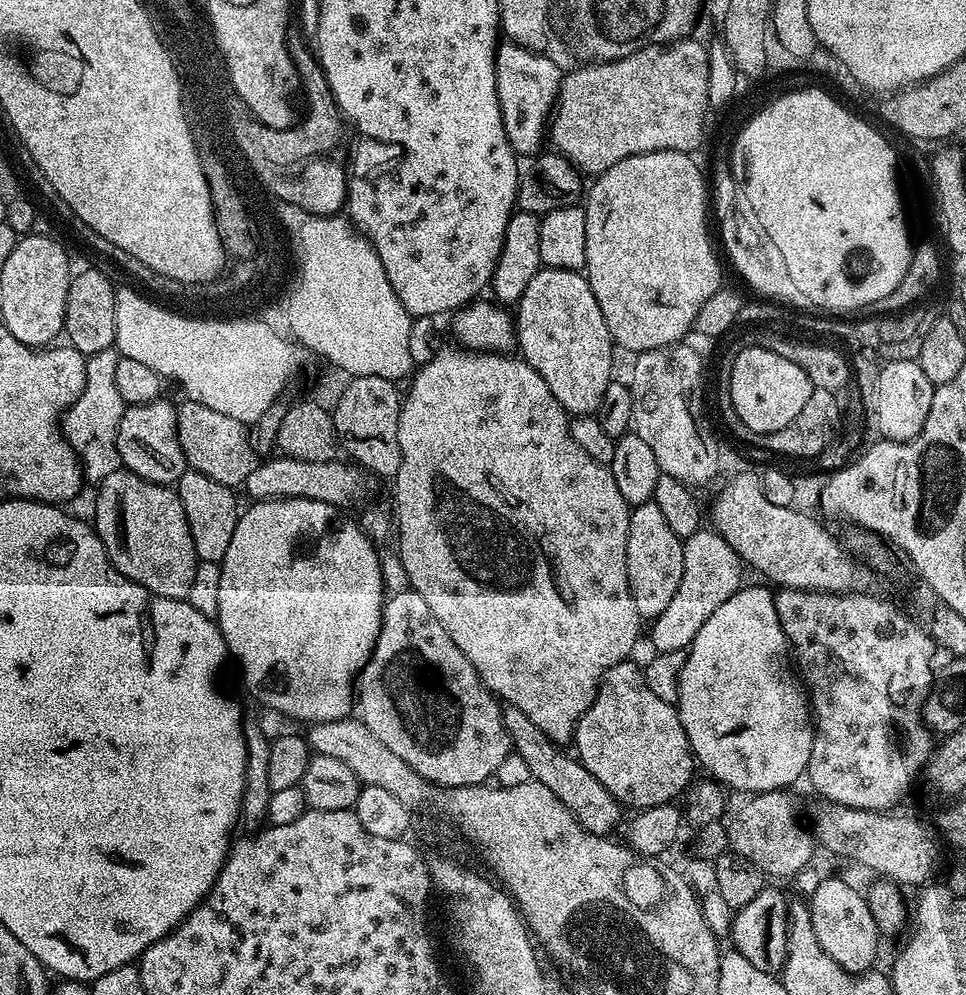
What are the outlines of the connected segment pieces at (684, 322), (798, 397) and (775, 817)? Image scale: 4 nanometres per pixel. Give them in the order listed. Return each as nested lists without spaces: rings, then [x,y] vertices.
[[[647,152],[646,154],[638,154],[637,156],[631,156],[630,158],[622,158],[614,166],[607,168],[605,172],[599,173],[595,177],[596,180],[592,184],[592,189],[587,189],[586,199],[583,201],[582,207],[584,210],[584,217],[586,218],[586,262],[584,268],[586,269],[586,275],[590,282],[590,290],[594,290],[594,298],[598,298],[598,306],[602,310],[602,318],[606,318],[606,326],[610,330],[612,335],[613,345],[625,348],[626,351],[632,352],[631,354],[639,354],[641,352],[649,352],[655,348],[665,348],[671,344],[679,344],[685,339],[684,336],[689,331],[693,331],[696,319],[698,318],[698,310],[702,310],[702,305],[706,303],[706,298],[710,298],[710,294],[717,292],[722,287],[722,280],[720,280],[720,264],[716,261],[716,252],[712,249],[712,240],[708,237],[708,212],[710,216],[710,188],[704,185],[704,176],[700,173],[698,165],[692,161],[693,157],[687,152]]]
[[[743,349],[733,359],[732,365],[736,367],[732,404],[740,424],[748,427],[749,433],[770,434],[782,430],[797,417],[810,399],[813,386],[802,366],[794,366],[790,358],[782,358],[782,354],[774,354],[773,350]]]
[[[787,791],[762,792],[753,795],[736,812],[736,817],[732,821],[727,821],[729,834],[729,849],[742,854],[746,862],[754,862],[758,870],[763,872],[765,877],[772,876],[796,876],[812,860],[812,848],[814,849],[814,837],[804,824],[800,821],[800,816],[796,813],[796,804],[788,797]]]

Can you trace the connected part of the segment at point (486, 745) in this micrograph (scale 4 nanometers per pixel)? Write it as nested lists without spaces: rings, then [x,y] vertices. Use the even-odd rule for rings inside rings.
[[[411,590],[394,593],[385,599],[376,645],[361,668],[354,688],[354,708],[358,719],[389,750],[394,750],[406,766],[442,788],[491,781],[498,766],[502,766],[513,751],[512,739],[504,725],[501,701],[482,683],[466,654],[454,646],[454,638],[442,630],[442,622],[438,622],[430,606],[426,606],[426,598]]]

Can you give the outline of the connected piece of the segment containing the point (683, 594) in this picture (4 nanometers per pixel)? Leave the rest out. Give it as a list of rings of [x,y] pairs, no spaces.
[[[704,526],[699,532],[690,534],[683,545],[682,582],[678,582],[678,591],[674,593],[670,606],[651,621],[652,644],[656,652],[684,652],[691,648],[706,618],[710,618],[710,614],[714,614],[714,610],[718,610],[718,606],[742,586],[739,554],[711,527]]]

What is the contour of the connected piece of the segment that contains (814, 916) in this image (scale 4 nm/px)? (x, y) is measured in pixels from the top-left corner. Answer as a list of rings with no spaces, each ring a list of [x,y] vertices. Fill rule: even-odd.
[[[832,876],[824,880],[812,892],[812,900],[807,901],[810,922],[814,926],[814,938],[840,969],[849,974],[863,974],[873,967],[876,955],[880,952],[882,937],[870,914],[868,897],[852,884]]]

